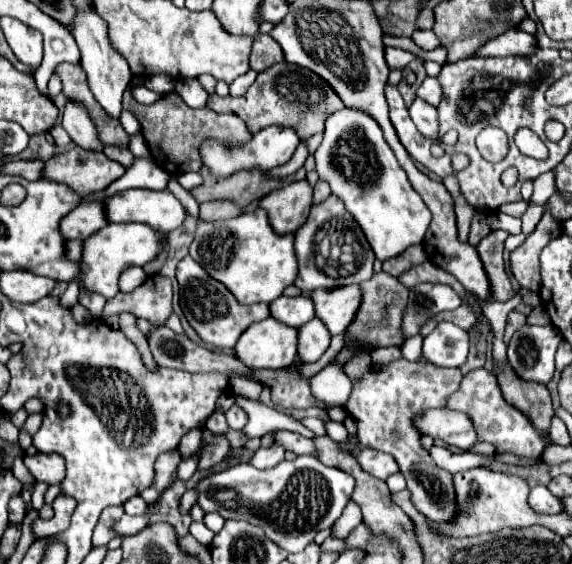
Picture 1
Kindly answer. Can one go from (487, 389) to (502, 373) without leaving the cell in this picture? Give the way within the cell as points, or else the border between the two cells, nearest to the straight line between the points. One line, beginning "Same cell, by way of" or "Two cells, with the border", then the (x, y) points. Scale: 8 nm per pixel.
Two cells, with the border (493, 371), (496, 374), (499, 388), (507, 404), (527, 415), (531, 424), (537, 429), (537, 432), (546, 437)

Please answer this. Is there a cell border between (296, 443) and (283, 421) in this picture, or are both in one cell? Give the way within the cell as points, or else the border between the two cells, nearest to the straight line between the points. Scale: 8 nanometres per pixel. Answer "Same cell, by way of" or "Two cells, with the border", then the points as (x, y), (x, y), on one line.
Two cells, with the border (273, 432), (275, 430), (280, 429), (290, 430), (291, 432), (297, 432), (297, 434), (302, 434), (305, 438), (312, 439)

